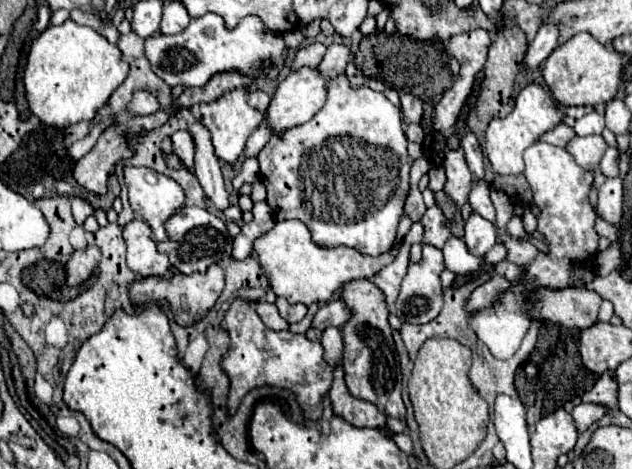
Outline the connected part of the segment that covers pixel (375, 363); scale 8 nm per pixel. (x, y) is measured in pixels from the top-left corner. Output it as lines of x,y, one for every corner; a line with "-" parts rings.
356,279
342,289
342,301
352,313
352,317
340,327
344,335
342,367
346,373
344,379
350,395
376,405
380,411
388,411
388,415
392,417
404,419
406,409
400,397
402,373
392,339
392,329
388,325
388,303
384,299
384,293
376,287
372,279

